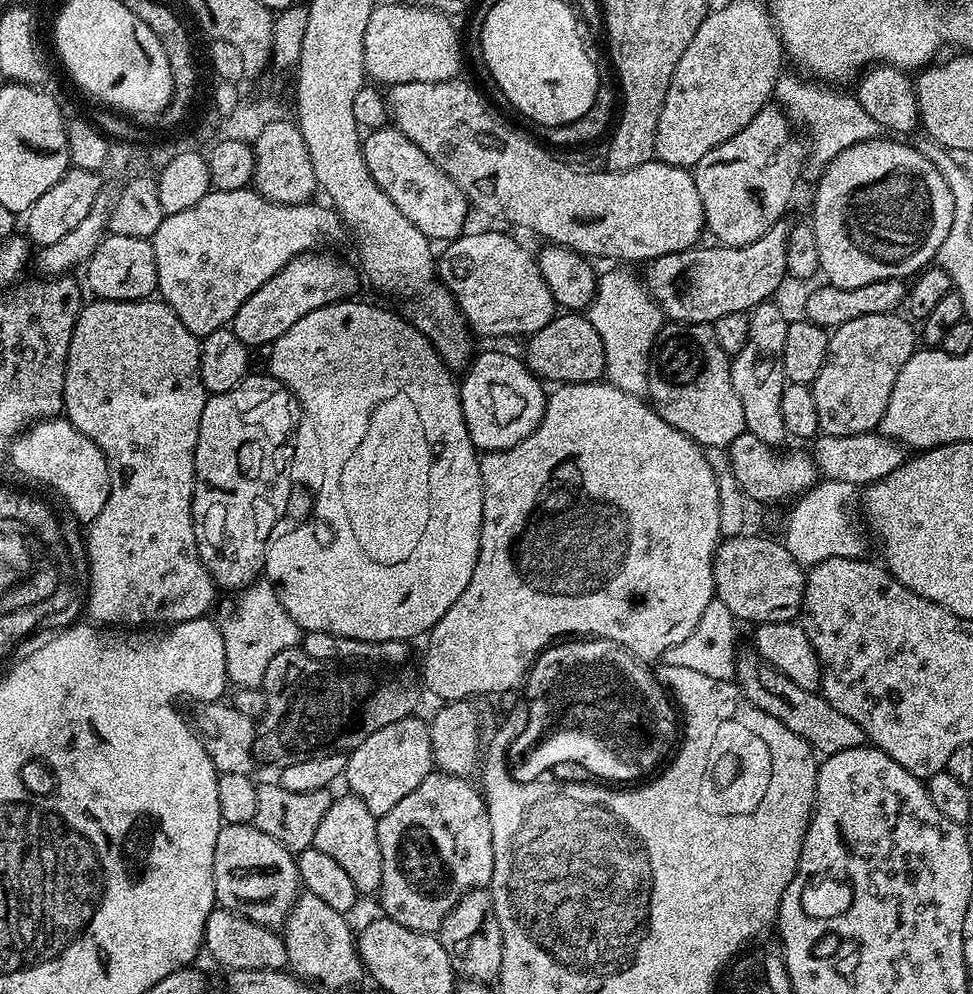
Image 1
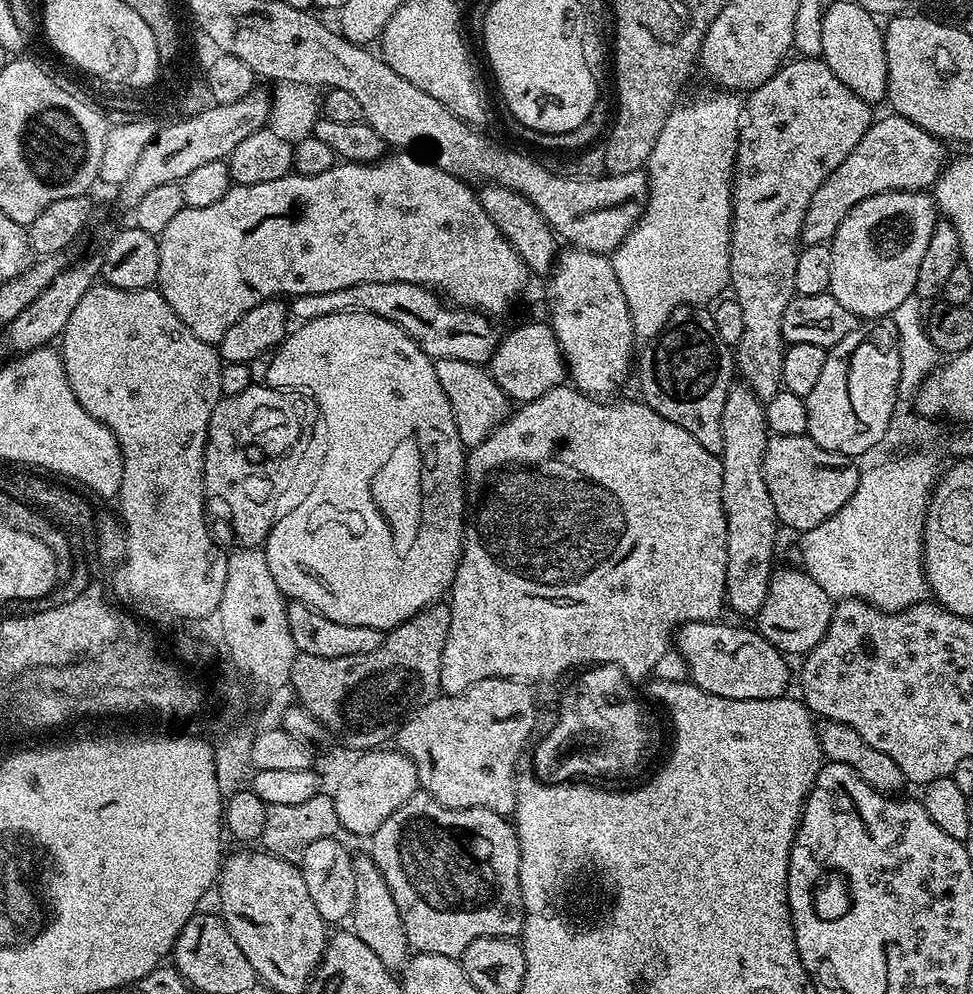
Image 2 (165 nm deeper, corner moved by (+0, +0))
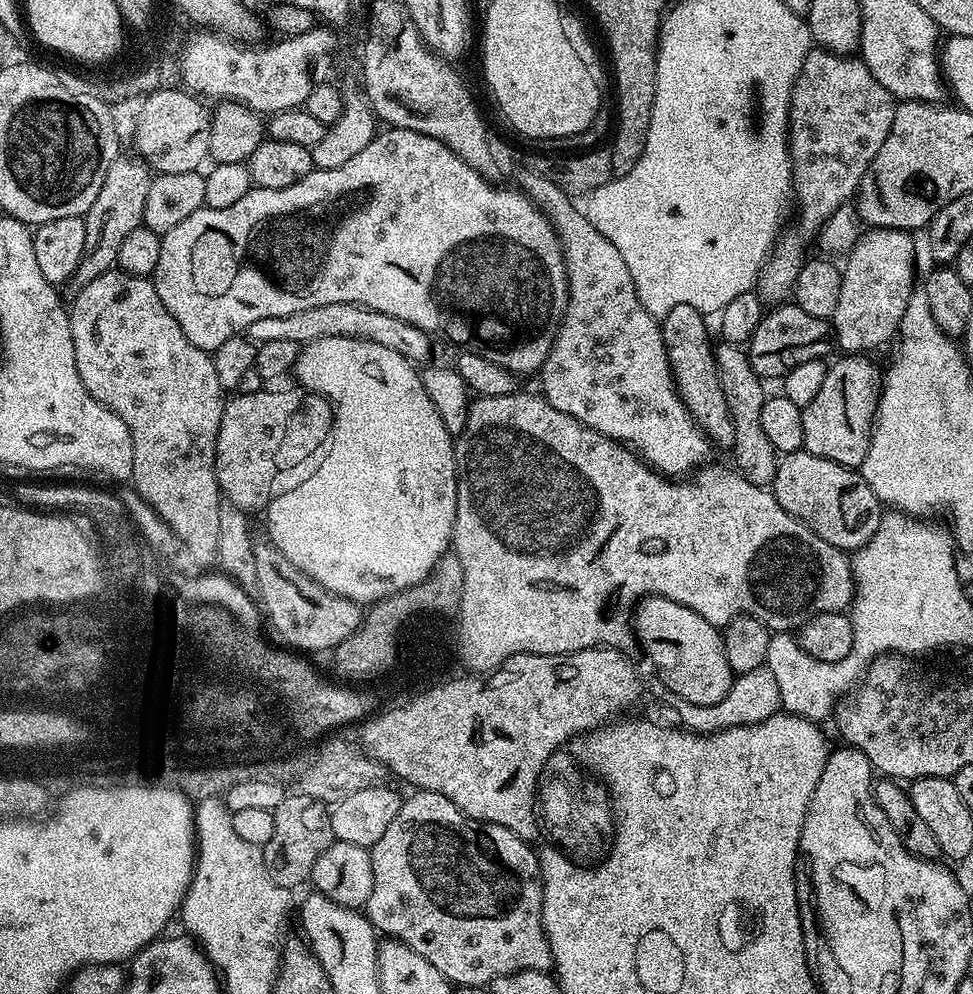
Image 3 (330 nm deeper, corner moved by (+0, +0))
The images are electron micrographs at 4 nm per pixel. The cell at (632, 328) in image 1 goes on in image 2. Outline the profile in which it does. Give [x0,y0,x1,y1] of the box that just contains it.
[610,90,742,341]

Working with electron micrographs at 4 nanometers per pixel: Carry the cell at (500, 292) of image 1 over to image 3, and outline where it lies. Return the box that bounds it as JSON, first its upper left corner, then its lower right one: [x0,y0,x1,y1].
[246,302,433,362]

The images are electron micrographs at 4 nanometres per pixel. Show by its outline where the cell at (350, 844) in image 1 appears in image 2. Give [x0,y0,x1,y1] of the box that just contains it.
[350,855,410,969]

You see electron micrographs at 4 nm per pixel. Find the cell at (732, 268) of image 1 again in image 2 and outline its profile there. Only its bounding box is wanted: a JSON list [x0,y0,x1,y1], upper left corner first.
[800,114,945,244]

